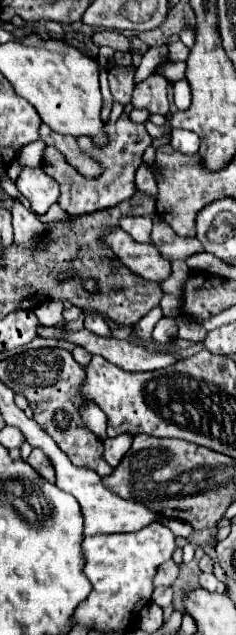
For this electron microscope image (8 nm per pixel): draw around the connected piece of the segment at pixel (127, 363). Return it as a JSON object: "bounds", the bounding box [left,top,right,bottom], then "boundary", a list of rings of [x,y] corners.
{"bounds":[38,327,176,371],"boundary":[[[42,327],[38,329],[40,337],[66,337],[68,341],[86,347],[94,355],[102,355],[110,363],[118,365],[124,371],[156,371],[160,367],[168,367],[176,363],[172,355],[154,355],[144,351],[144,347],[134,345],[130,341],[120,341],[120,339],[104,339],[88,329],[76,331],[72,335],[62,335],[58,327]]]}

